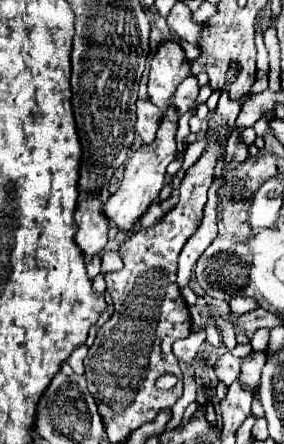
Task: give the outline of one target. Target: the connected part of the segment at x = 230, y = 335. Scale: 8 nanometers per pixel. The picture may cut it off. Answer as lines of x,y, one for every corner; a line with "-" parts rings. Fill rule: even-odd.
218,320
216,324
220,324
220,330
222,330
222,336
224,336
224,344
228,348
234,348
236,346
236,340
234,340
234,326
230,326
226,320

